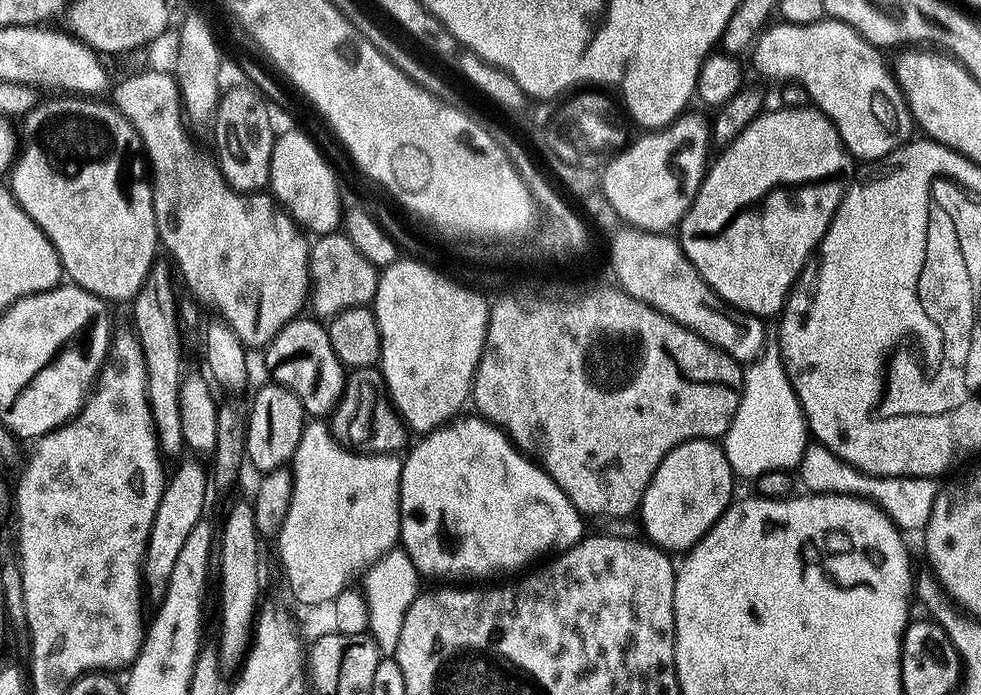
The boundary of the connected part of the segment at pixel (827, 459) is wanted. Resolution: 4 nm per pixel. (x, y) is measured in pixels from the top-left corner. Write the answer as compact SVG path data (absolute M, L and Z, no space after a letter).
M811 443L804 452L803 461L798 469L805 488L813 495L838 495L862 497L878 505L899 527L901 531L925 531L933 514L937 498L942 491L941 483L933 477L926 479L882 479L850 467L820 444Z

